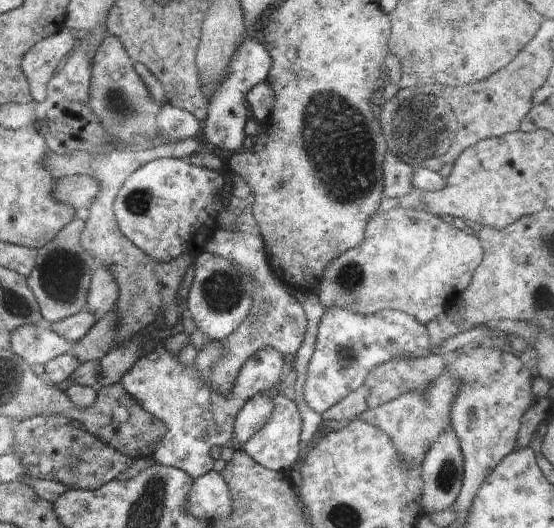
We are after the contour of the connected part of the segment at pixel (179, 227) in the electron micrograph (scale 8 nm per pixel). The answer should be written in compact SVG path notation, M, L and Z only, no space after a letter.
M163 158L150 161L136 169L115 196L114 211L120 230L135 243L136 247L160 262L174 261L184 253L192 254L192 246L206 247L216 232L216 216L224 210L224 178L219 171L197 167L185 159Z

